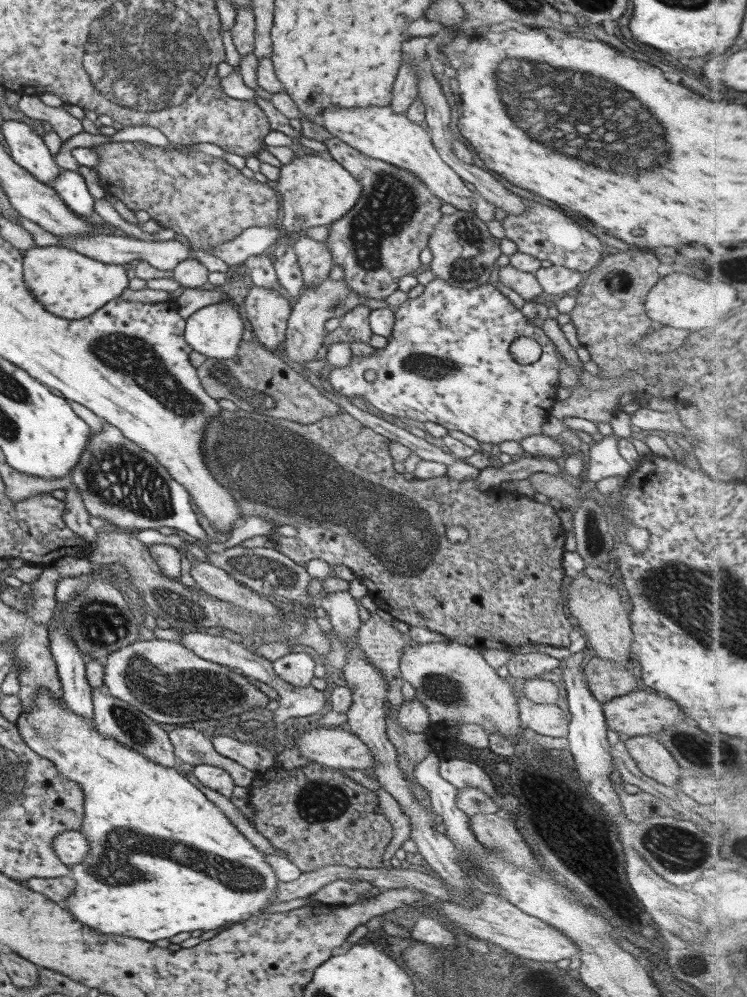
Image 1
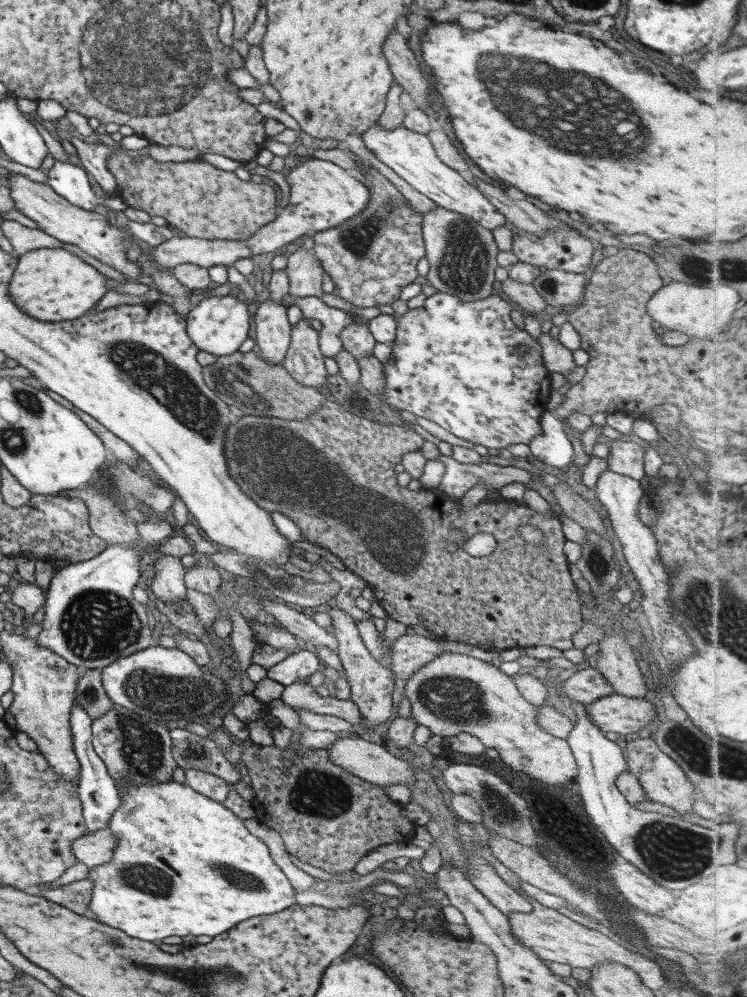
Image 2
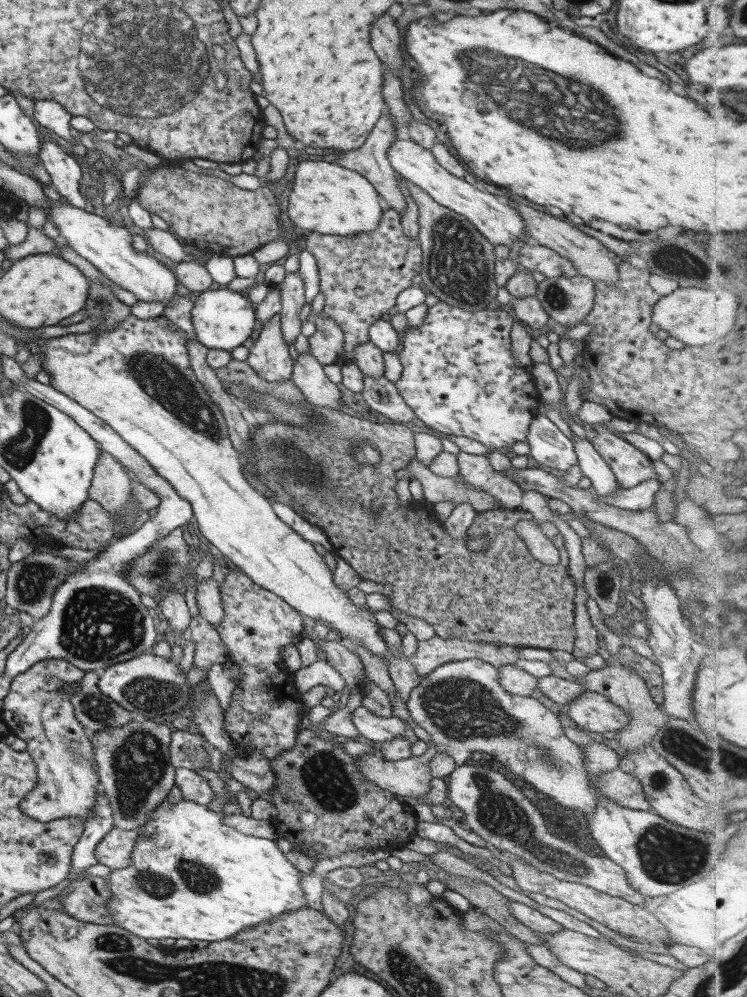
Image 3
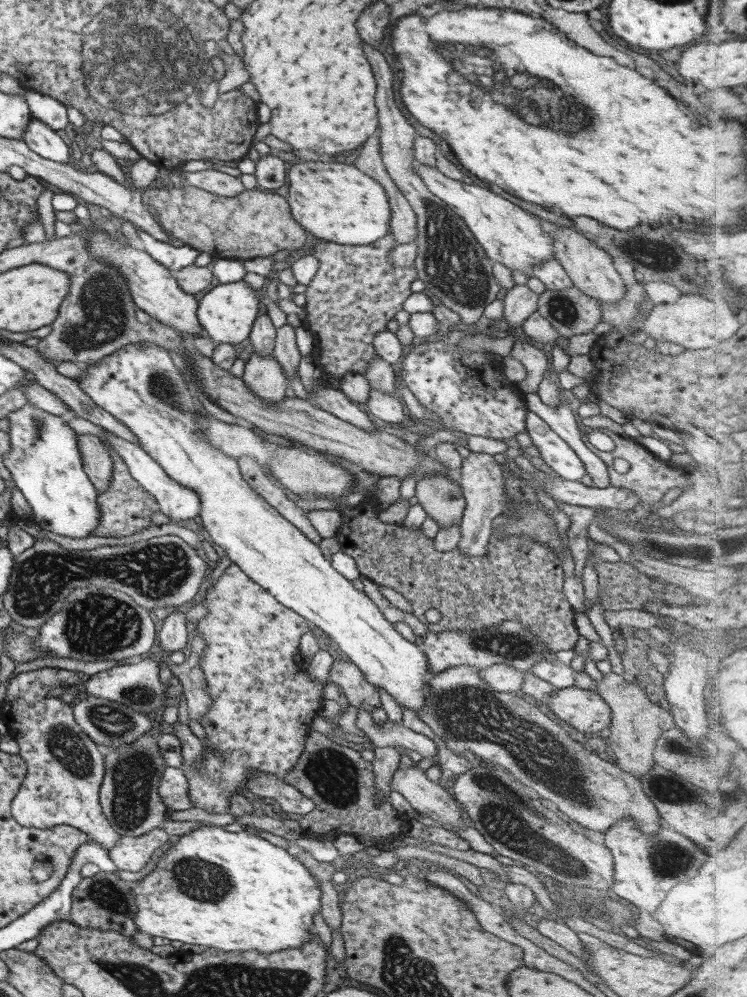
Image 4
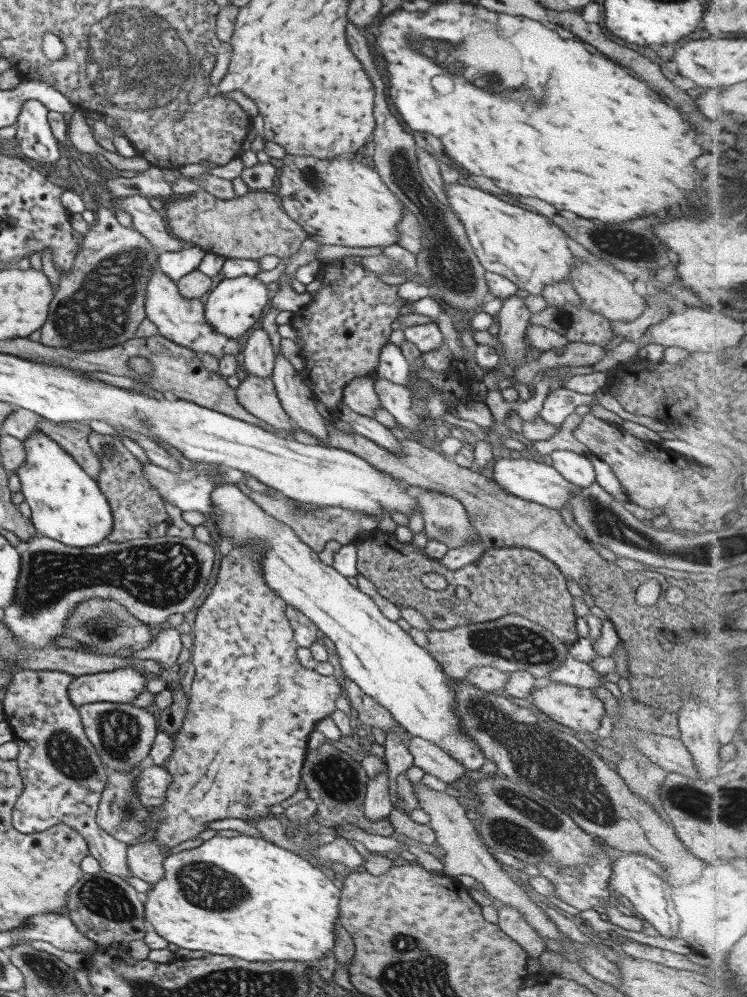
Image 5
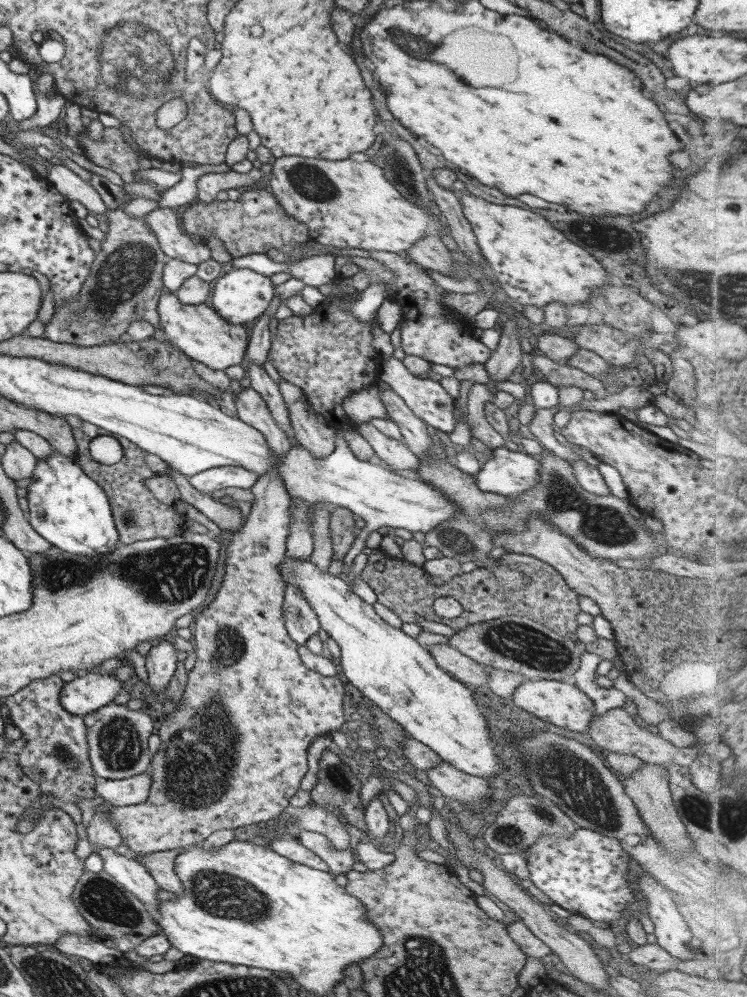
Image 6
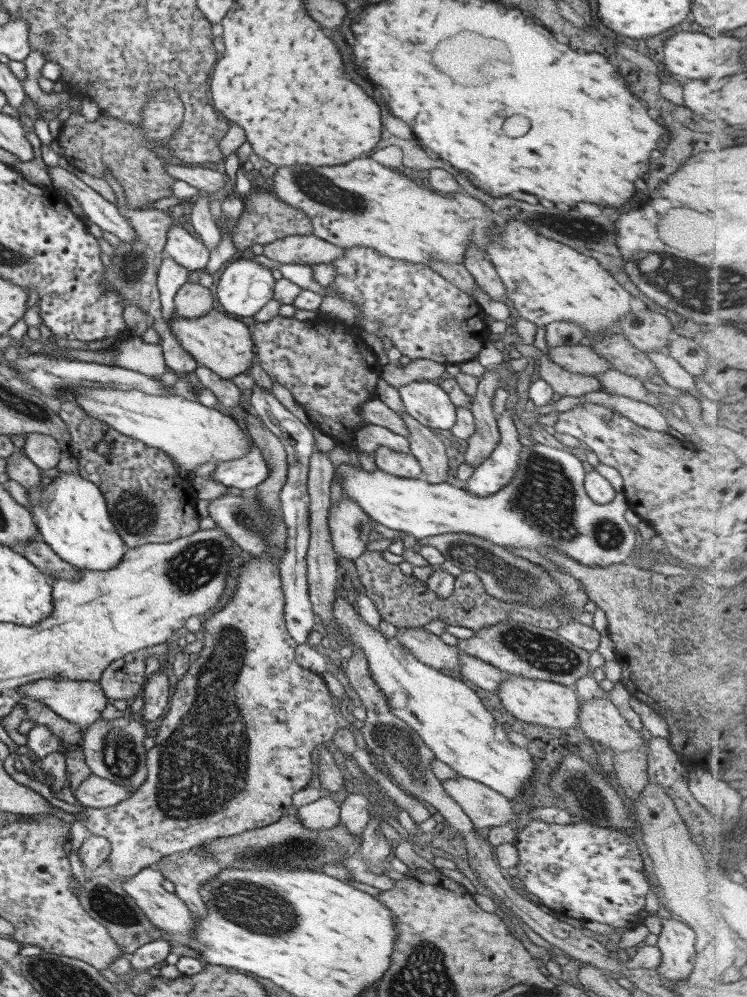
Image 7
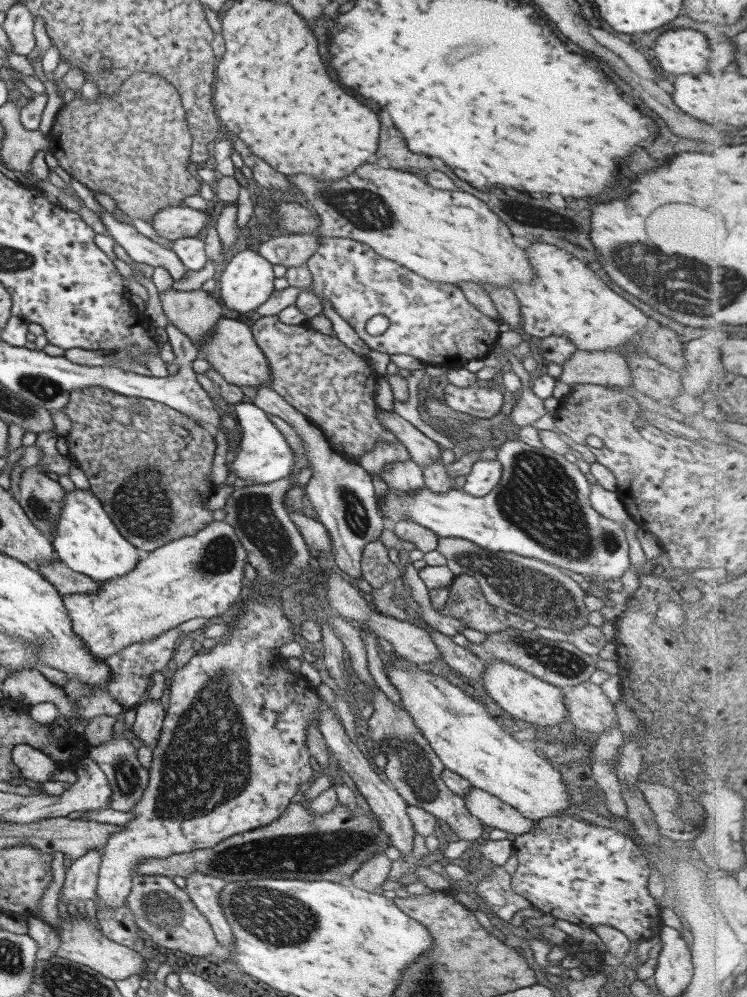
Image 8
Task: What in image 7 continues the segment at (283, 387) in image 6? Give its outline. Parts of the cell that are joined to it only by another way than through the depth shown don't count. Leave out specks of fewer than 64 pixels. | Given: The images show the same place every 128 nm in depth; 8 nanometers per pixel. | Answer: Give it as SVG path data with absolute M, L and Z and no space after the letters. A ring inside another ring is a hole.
M315 446L310 456L309 472L307 478L307 490L310 498L309 506L309 530L311 531L307 562L308 596L312 602L312 610L324 622L333 622L332 602L336 600L336 584L338 584L338 556L332 545L330 530L328 530L328 509L330 509L330 487L334 477L334 468L330 462L329 454L321 452Z

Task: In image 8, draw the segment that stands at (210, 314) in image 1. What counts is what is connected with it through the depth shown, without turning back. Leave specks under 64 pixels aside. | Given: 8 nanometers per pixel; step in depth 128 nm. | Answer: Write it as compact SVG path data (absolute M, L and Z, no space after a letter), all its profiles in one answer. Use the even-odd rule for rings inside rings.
M255 245L236 254L220 276L220 298L224 306L236 312L252 312L270 298L275 289L272 264L256 252Z

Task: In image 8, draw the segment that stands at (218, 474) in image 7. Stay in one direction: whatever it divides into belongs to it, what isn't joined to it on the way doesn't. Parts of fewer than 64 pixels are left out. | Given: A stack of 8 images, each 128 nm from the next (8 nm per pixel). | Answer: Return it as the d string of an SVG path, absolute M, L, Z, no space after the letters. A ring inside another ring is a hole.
M238 403L231 406L240 432L240 451L231 464L227 464L228 473L234 474L238 479L250 485L264 485L273 481L288 478L296 466L296 455L288 444L287 438L281 430L274 426L272 420L264 410L252 403Z

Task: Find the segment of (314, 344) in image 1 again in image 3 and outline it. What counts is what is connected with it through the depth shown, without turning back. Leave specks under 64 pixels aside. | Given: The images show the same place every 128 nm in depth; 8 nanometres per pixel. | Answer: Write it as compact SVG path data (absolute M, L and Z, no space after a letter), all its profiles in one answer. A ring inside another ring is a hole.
M310 350L296 356L291 381L302 391L312 405L344 410L341 392L324 373L323 364Z

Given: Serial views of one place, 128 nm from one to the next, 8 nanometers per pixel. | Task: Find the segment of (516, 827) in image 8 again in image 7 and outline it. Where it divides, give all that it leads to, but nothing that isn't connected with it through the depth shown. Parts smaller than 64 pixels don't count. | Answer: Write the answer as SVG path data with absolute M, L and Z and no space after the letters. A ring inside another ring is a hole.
M458 775L441 783L444 790L471 818L478 835L483 833L483 828L501 827L519 817L519 812L512 809L510 801L503 794L482 782Z

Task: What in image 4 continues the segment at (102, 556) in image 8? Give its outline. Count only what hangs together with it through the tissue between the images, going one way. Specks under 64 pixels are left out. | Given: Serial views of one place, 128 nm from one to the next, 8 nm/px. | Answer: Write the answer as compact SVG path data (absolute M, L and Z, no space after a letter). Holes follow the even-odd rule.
M32 403L8 413L8 438L10 450L2 456L4 466L12 475L12 483L20 490L24 499L33 510L33 521L41 530L70 538L86 538L92 536L92 530L100 526L98 490L84 472L82 456L77 441L76 432L68 425L67 417L59 417L46 412Z

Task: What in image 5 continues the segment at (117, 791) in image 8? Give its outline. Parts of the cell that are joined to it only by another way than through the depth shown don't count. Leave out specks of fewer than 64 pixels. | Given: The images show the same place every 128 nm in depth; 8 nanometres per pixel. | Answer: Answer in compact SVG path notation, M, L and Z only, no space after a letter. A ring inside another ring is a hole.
M91 702L80 705L77 709L86 737L94 745L108 773L129 771L138 767L140 762L149 755L158 730L154 716L147 708L136 707L132 703Z

